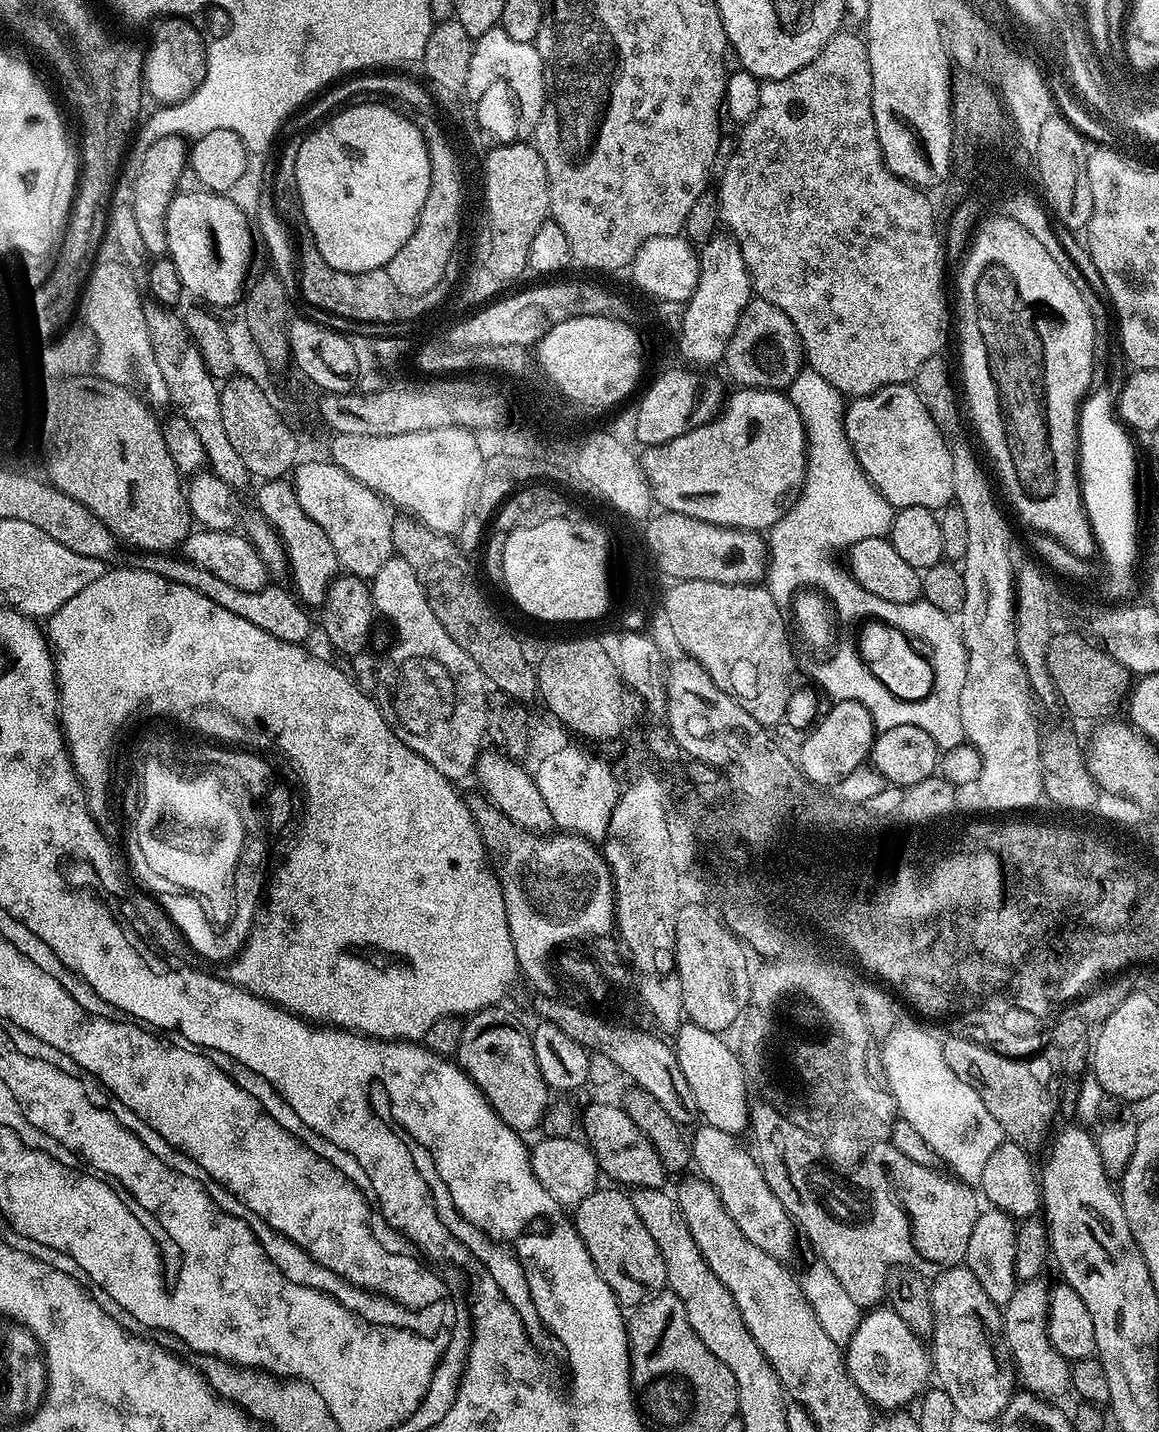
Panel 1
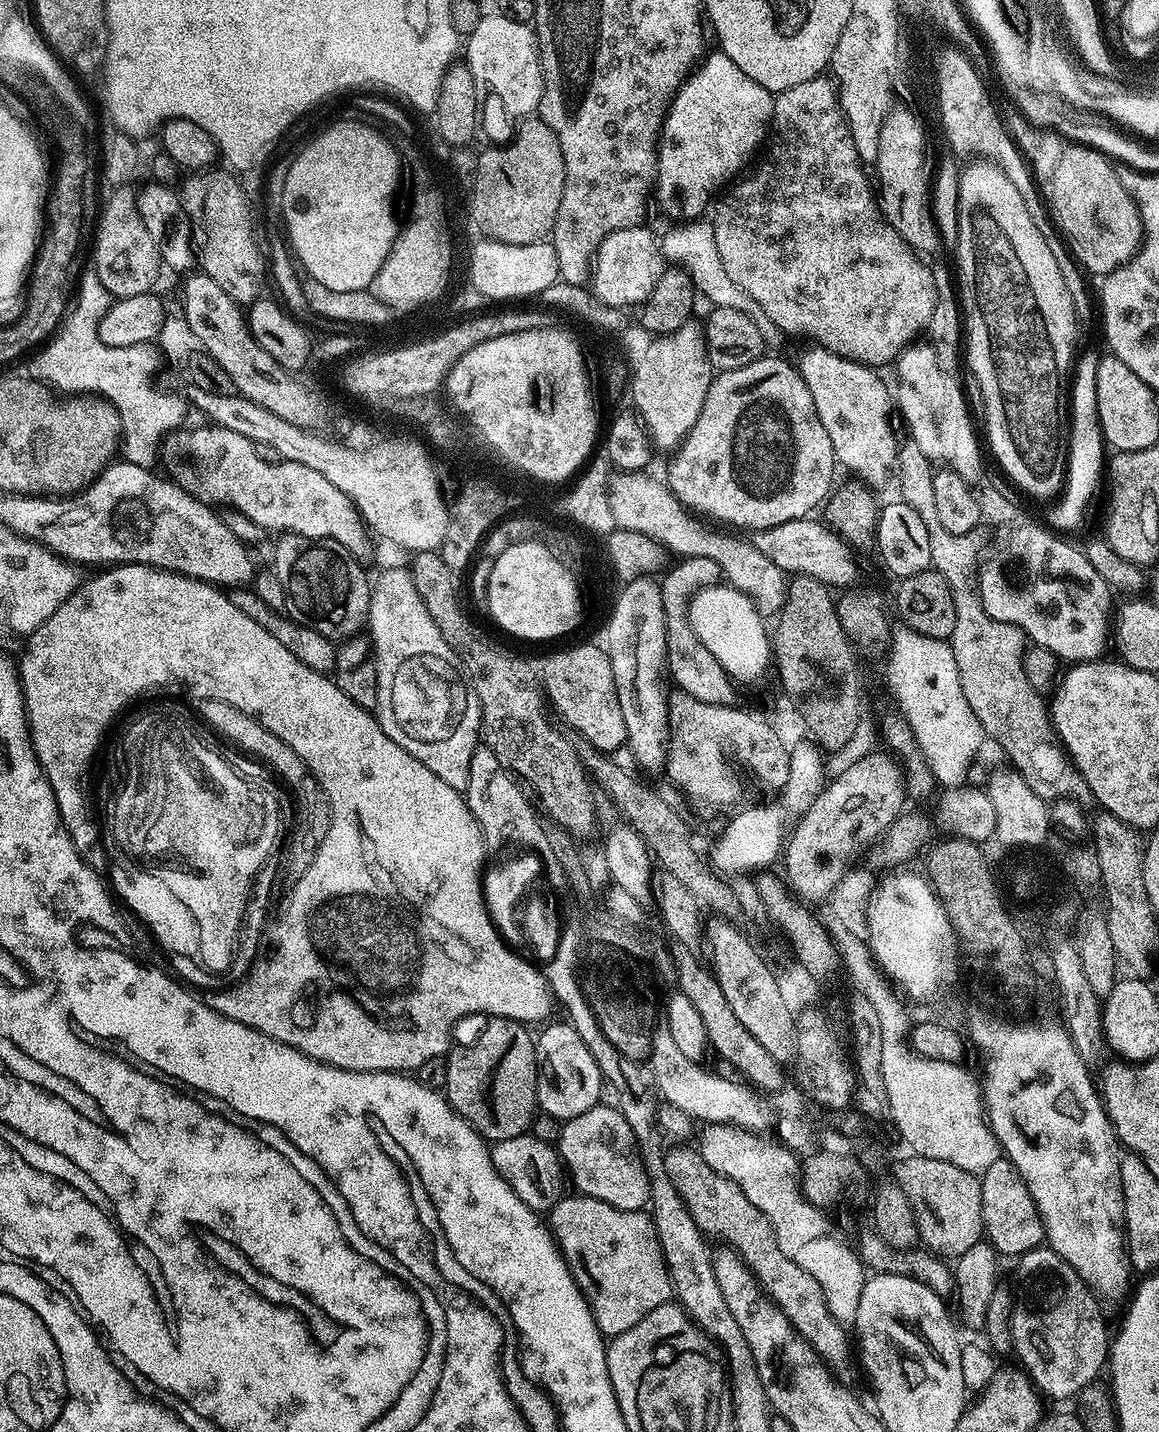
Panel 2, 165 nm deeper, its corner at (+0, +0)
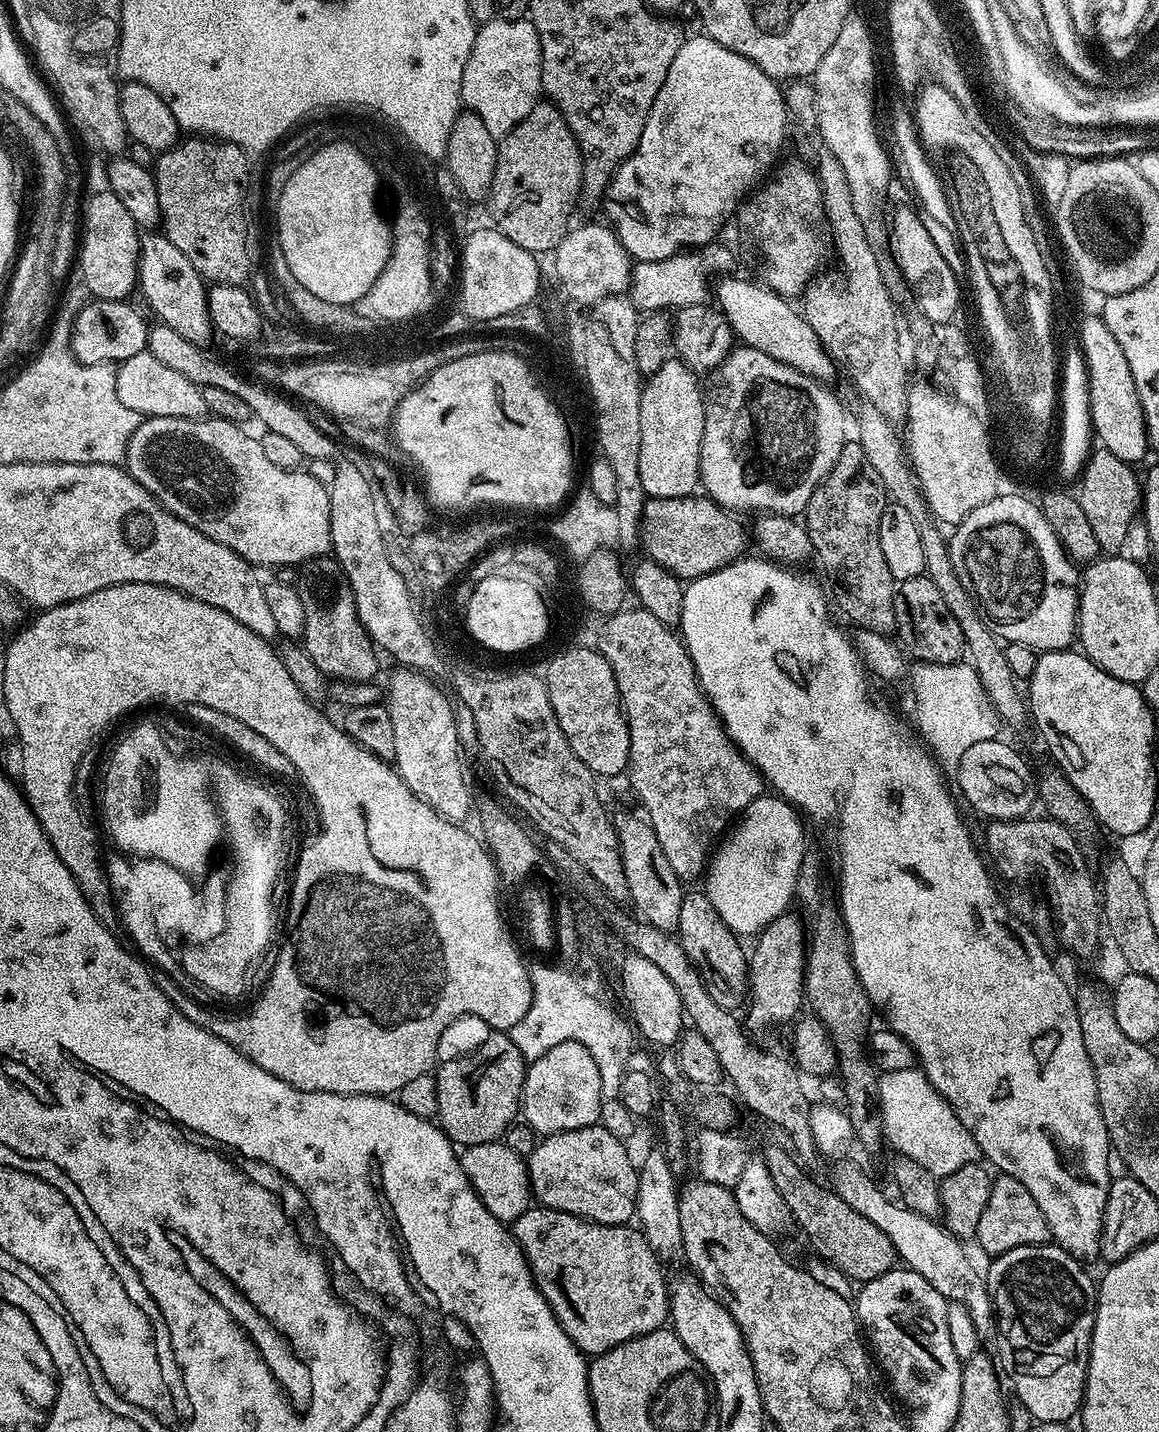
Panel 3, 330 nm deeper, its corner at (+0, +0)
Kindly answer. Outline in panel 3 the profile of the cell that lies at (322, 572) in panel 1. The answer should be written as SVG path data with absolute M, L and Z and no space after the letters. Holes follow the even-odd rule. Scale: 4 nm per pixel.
M331 555L318 556L303 565L304 584L299 589L305 606L302 647L321 675L336 682L372 682L380 668L378 649L358 616L350 582ZM333 676L333 678L332 678Z

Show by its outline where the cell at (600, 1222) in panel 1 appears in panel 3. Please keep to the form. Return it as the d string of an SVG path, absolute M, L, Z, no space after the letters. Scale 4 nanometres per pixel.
M530 1206L510 1225L512 1235L519 1242L525 1258L528 1259L528 1265L532 1268L532 1276L536 1279L536 1287L546 1298L546 1302L551 1306L553 1314L558 1318L562 1328L566 1330L568 1337L573 1340L581 1352L592 1358L602 1355L614 1346L622 1346L622 1342L630 1342L634 1338L645 1336L654 1330L665 1327L670 1316L670 1284L667 1279L664 1281L664 1274L660 1270L661 1261L648 1244L643 1232L635 1227L633 1228L622 1224L596 1224L593 1220L584 1220L580 1216L575 1216L569 1212L543 1206Z

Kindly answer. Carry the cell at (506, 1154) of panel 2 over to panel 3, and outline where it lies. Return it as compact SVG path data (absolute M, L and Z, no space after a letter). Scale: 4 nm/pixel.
M502 1142L469 1144L459 1153L464 1172L482 1202L506 1226L519 1218L533 1203L532 1183L528 1177L525 1157L514 1154Z

